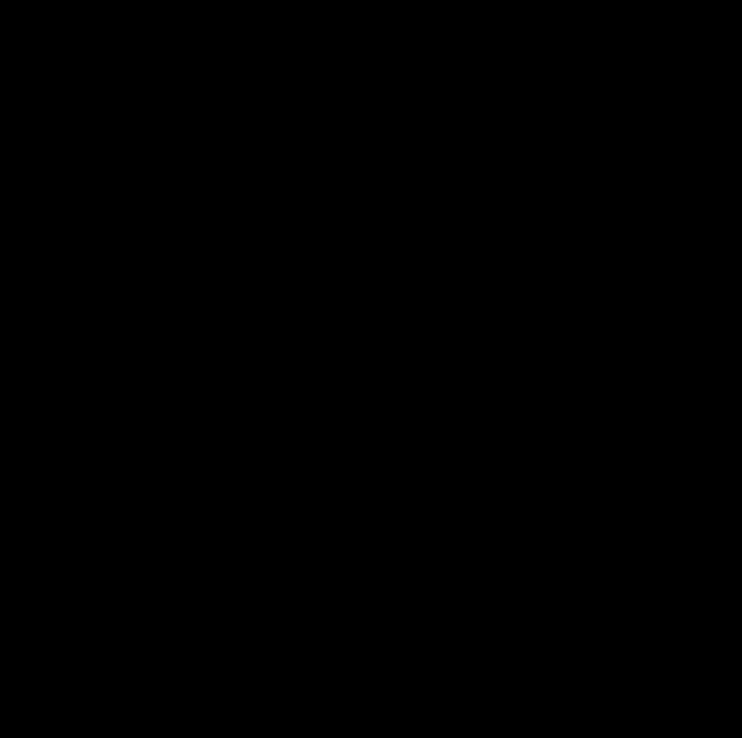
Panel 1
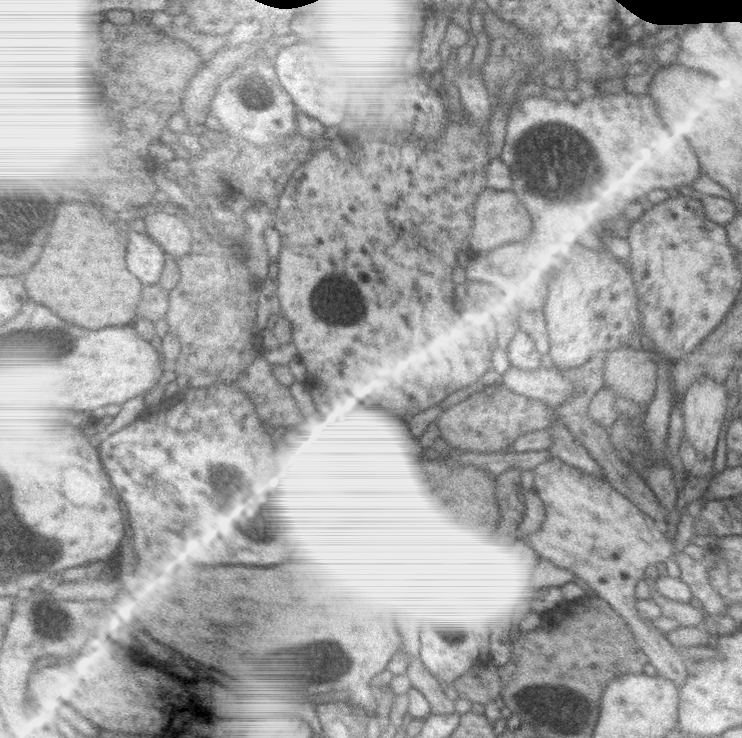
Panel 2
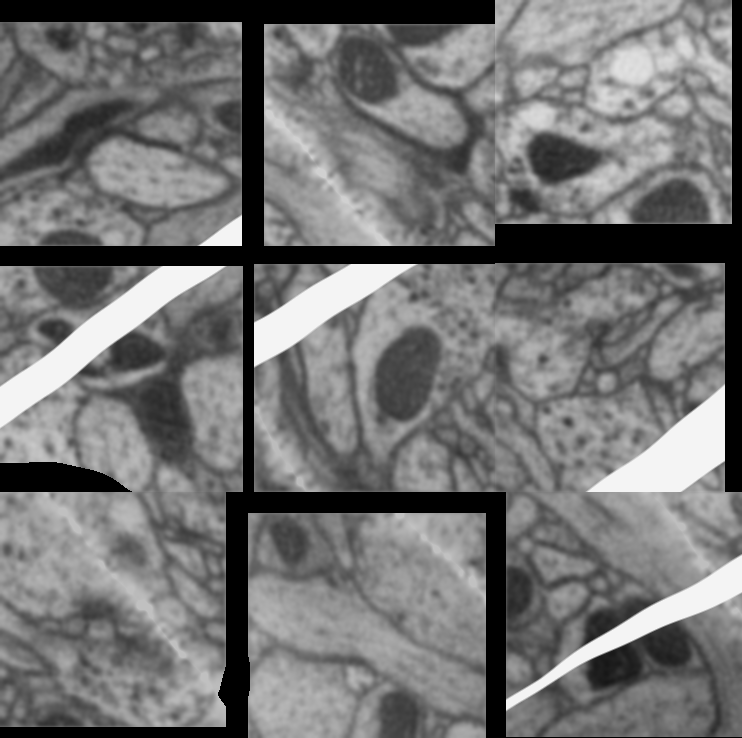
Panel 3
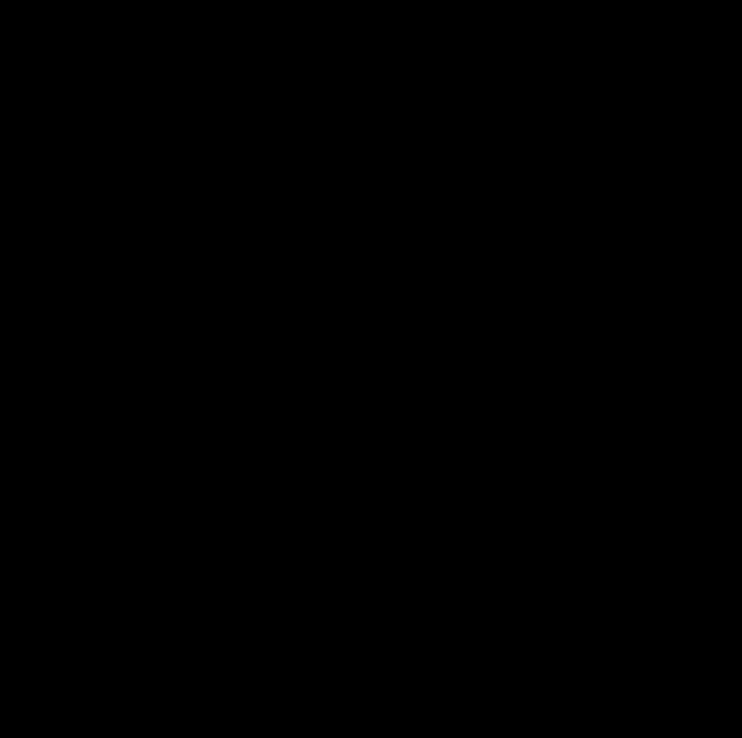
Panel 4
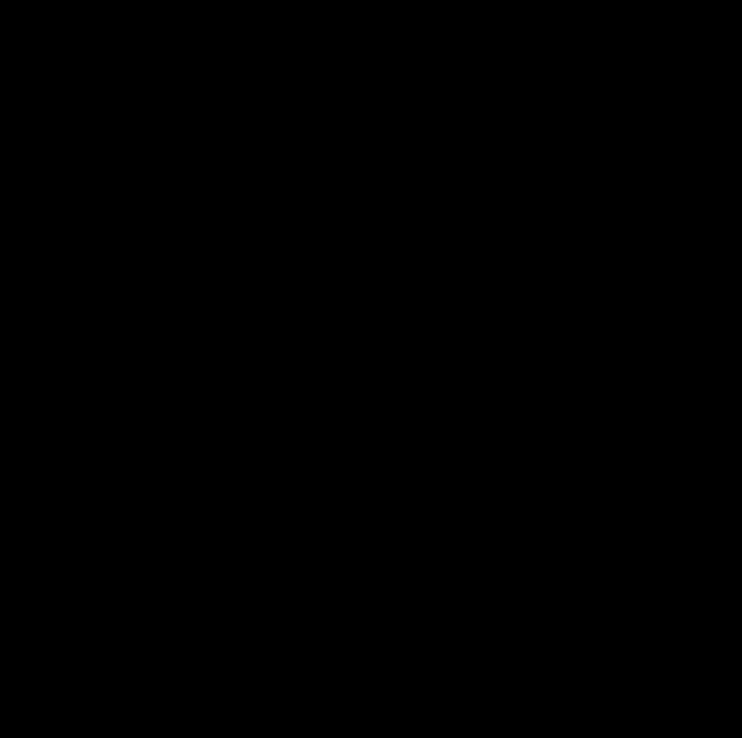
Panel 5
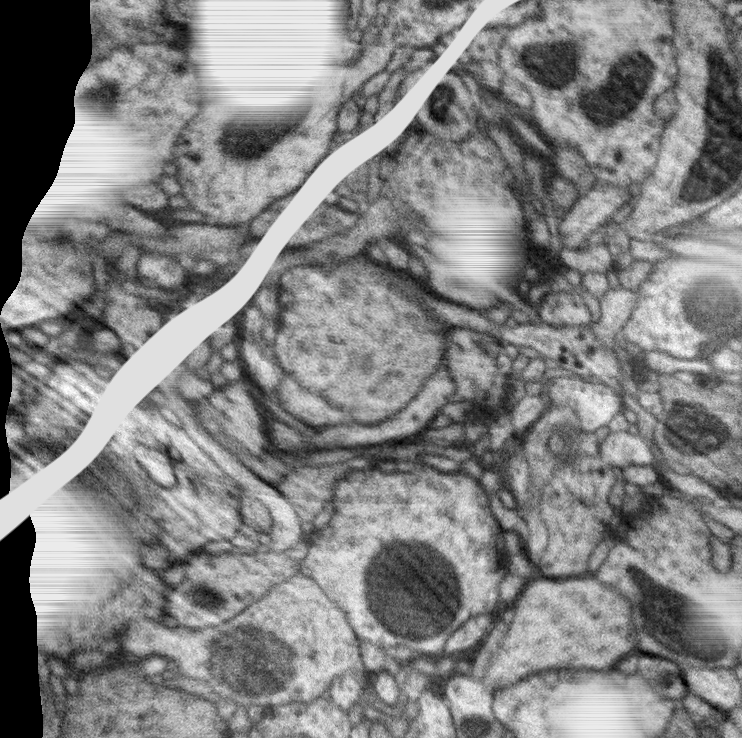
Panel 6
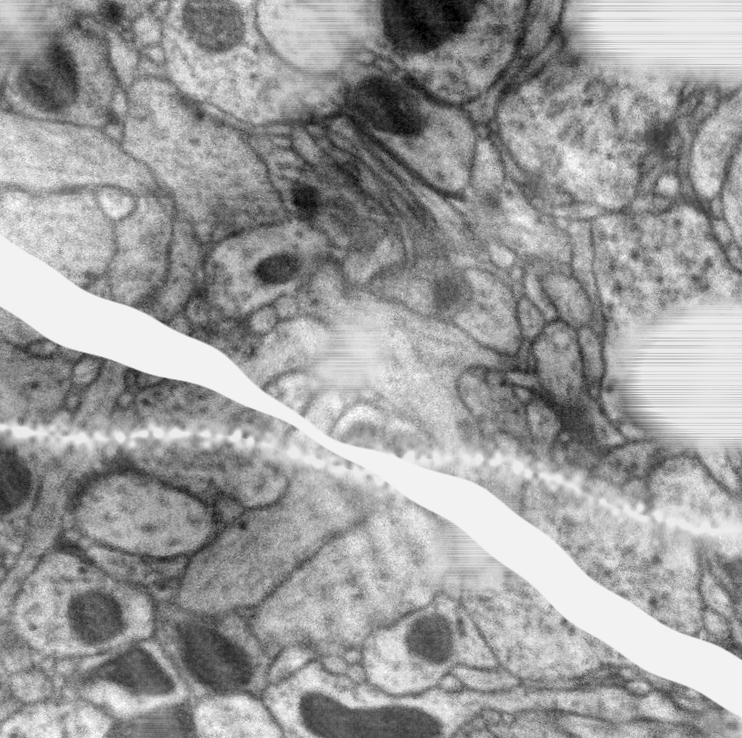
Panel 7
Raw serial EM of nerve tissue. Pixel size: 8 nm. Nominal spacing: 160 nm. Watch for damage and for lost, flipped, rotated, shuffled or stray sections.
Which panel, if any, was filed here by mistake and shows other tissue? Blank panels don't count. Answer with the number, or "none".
6

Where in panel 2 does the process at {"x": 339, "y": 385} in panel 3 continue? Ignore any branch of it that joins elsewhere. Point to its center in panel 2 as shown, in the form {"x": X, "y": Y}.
{"x": 589, "y": 306}

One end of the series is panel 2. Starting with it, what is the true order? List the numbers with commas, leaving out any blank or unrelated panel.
2, 7, 3

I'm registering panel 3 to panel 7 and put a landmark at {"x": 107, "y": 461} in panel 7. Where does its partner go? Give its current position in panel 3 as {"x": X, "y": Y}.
{"x": 91, "y": 110}

